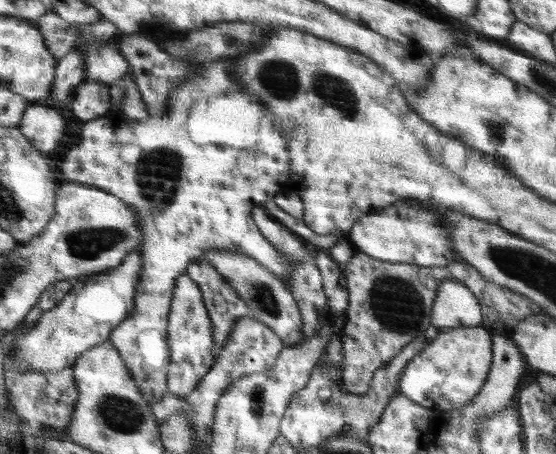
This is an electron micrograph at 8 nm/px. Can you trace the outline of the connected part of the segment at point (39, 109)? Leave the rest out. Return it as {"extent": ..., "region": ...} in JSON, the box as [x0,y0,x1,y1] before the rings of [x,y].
{"extent":[20,103,68,157],"region":[[[34,103],[28,108],[20,125],[24,135],[27,135],[36,147],[50,157],[54,157],[54,153],[62,147],[68,127],[68,118],[58,109],[56,106]]]}

